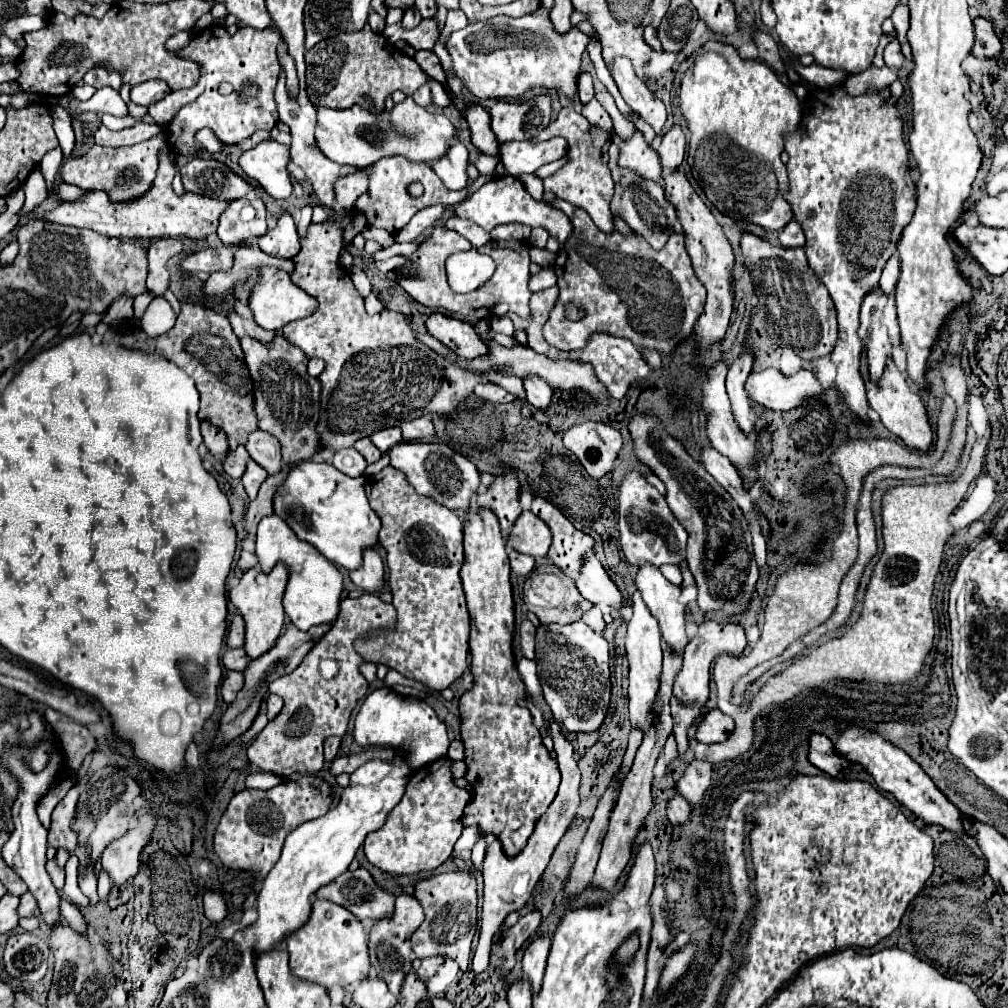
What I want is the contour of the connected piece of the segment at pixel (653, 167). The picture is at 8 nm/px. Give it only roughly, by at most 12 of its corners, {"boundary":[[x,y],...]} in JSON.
{"boundary":[[641,133],[619,145],[619,165],[663,181],[657,151]]}

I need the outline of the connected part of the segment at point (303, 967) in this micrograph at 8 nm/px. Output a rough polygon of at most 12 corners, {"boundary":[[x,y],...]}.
{"boundary":[[315,899],[285,941],[291,973],[331,989],[369,977],[367,931]]}

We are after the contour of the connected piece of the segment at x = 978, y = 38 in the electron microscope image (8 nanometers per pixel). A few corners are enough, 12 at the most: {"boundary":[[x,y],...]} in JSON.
{"boundary":[[977,17],[973,55],[995,59],[1003,45],[991,21]]}

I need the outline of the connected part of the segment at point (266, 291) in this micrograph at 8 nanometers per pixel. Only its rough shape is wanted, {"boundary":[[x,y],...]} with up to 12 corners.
{"boundary":[[259,269],[249,307],[257,325],[281,329],[317,301],[281,269]]}

